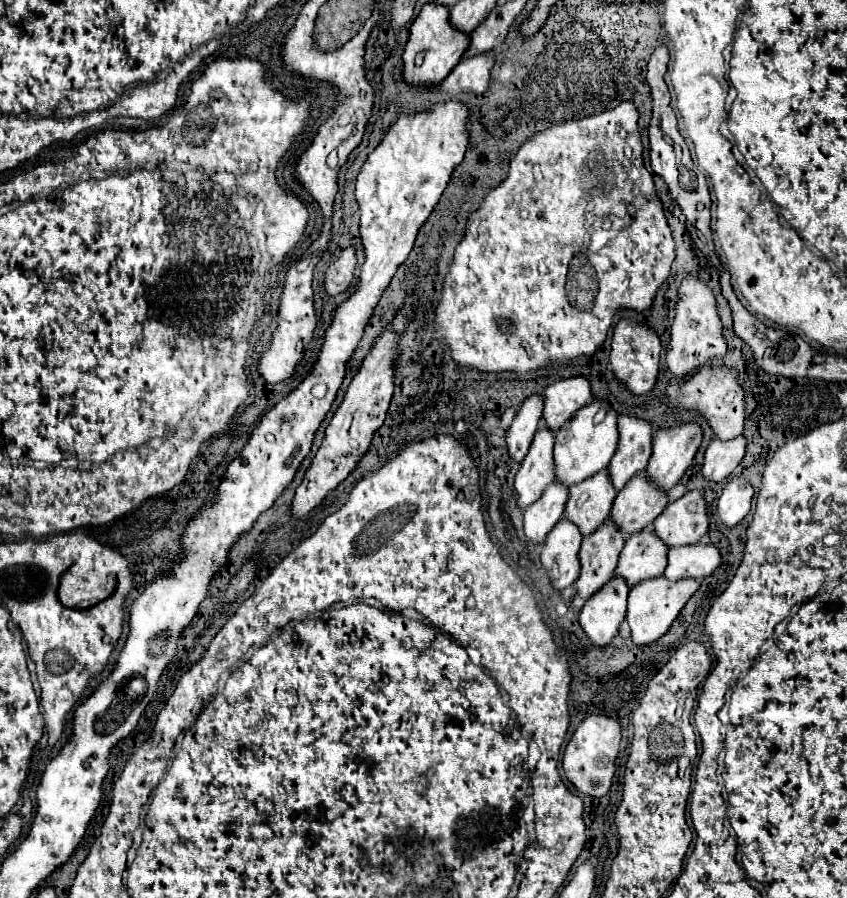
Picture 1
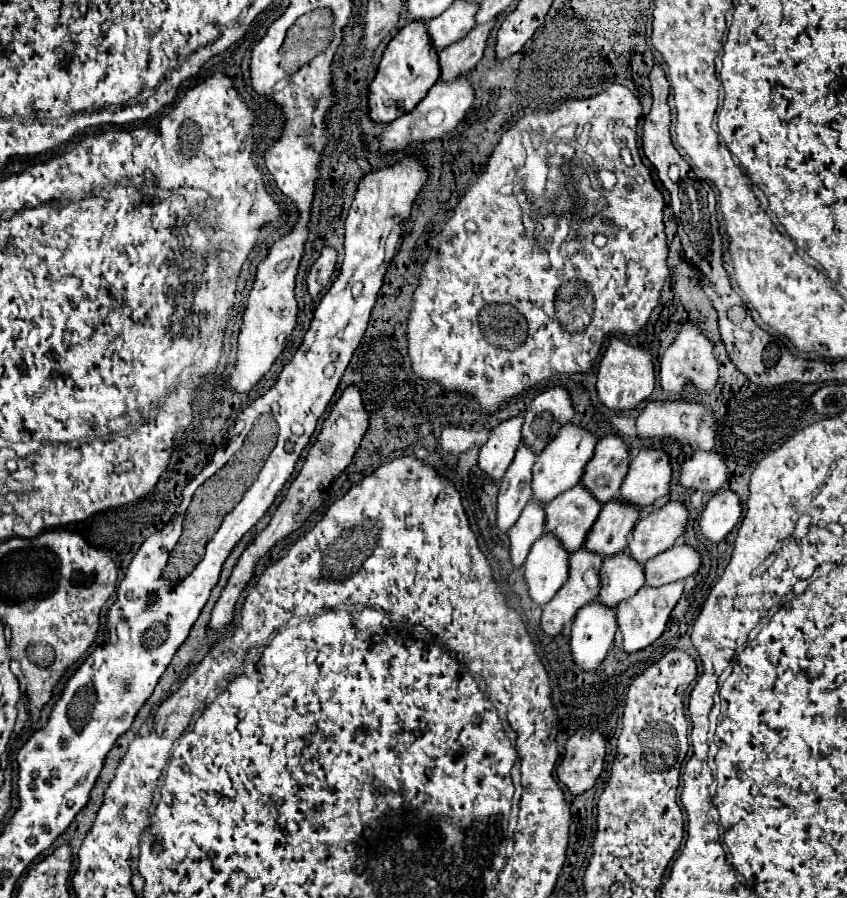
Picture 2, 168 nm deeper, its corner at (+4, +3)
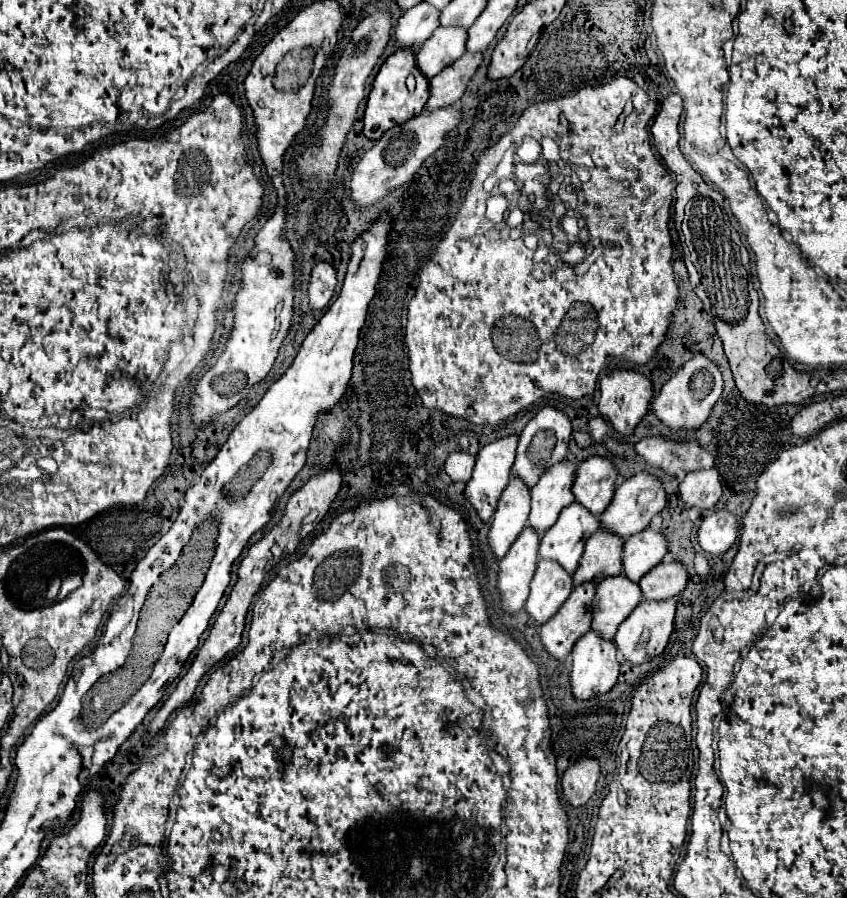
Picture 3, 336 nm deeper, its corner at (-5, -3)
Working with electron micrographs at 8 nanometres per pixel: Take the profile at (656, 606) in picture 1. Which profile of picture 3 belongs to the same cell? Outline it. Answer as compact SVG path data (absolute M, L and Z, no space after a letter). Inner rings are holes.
M676 597L674 599L666 599L666 601L640 601L640 605L634 609L634 613L630 613L630 617L626 617L626 621L622 621L622 625L618 627L618 633L614 637L616 647L622 651L622 655L626 657L626 661L640 665L646 663L654 657L658 657L672 633L672 623L674 623L674 611L676 611Z

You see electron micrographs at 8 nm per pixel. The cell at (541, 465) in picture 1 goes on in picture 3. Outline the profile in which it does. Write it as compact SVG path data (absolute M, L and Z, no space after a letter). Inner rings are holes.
M512 477L502 491L496 513L488 531L488 545L496 559L502 559L520 531L526 527L526 517L530 513L530 489Z

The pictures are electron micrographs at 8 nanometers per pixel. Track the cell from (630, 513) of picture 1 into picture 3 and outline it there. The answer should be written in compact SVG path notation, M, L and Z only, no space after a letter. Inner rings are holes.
M600 529L586 541L586 549L578 569L572 575L572 583L574 585L582 585L586 581L600 583L602 579L620 573L622 573L622 541L618 541L618 537L610 537L610 533L602 533Z

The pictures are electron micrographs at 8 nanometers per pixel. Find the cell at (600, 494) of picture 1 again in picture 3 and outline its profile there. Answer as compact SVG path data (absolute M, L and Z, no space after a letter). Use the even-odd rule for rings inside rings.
M572 503L562 509L558 521L542 535L538 555L556 561L562 569L572 573L584 553L586 539L598 531L598 517L586 513L582 505Z

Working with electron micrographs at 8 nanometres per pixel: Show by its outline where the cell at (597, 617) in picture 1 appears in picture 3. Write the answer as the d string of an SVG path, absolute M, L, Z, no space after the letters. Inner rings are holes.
M588 631L576 641L572 661L570 685L578 701L604 695L618 681L620 665L616 661L616 645L612 641L602 641L594 631Z

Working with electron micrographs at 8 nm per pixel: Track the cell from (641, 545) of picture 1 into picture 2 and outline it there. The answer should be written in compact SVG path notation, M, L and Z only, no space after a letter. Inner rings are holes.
M627 551L611 555L603 561L599 599L607 607L615 607L619 601L633 597L635 591L639 591L643 585L645 585L643 563L633 559Z

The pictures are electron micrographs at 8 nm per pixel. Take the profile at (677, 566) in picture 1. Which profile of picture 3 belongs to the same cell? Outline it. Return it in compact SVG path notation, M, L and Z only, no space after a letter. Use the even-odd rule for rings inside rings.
M670 561L660 563L654 569L650 569L640 581L640 591L644 601L664 601L678 595L688 581L688 573L682 563Z

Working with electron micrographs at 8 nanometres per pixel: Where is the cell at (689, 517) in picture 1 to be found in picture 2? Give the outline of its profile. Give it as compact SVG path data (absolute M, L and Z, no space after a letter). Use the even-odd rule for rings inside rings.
M669 501L661 509L643 515L633 527L629 541L629 553L645 563L657 553L673 547L675 541L685 533L689 523L689 511L683 501Z

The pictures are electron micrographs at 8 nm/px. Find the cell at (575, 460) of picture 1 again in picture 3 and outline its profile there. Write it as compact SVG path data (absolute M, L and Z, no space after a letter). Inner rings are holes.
M566 459L562 465L548 469L532 487L532 511L528 517L528 527L534 527L538 535L546 533L556 523L560 511L574 501L574 497L570 497L570 481L574 481L576 467L576 461Z

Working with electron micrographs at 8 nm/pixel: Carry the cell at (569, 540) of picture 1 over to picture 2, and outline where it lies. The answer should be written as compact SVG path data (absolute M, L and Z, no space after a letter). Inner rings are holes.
M543 533L531 547L525 561L525 581L535 603L545 605L567 581L569 551L555 535Z

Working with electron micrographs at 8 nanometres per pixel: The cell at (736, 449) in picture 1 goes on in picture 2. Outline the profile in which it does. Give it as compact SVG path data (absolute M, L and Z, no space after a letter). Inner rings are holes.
M715 449L695 451L681 467L681 485L687 489L719 491L727 483L727 463Z

